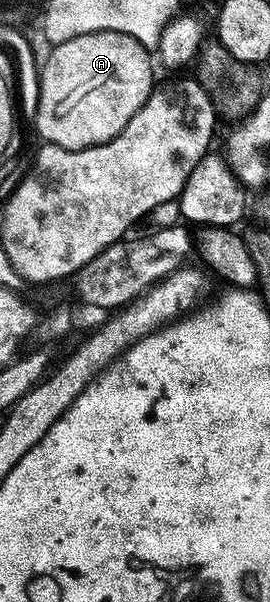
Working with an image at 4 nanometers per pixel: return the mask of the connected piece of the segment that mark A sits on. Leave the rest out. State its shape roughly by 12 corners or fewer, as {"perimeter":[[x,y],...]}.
{"perimeter":[[96,31],[40,64],[37,131],[78,151],[121,135],[153,83],[135,37]]}

